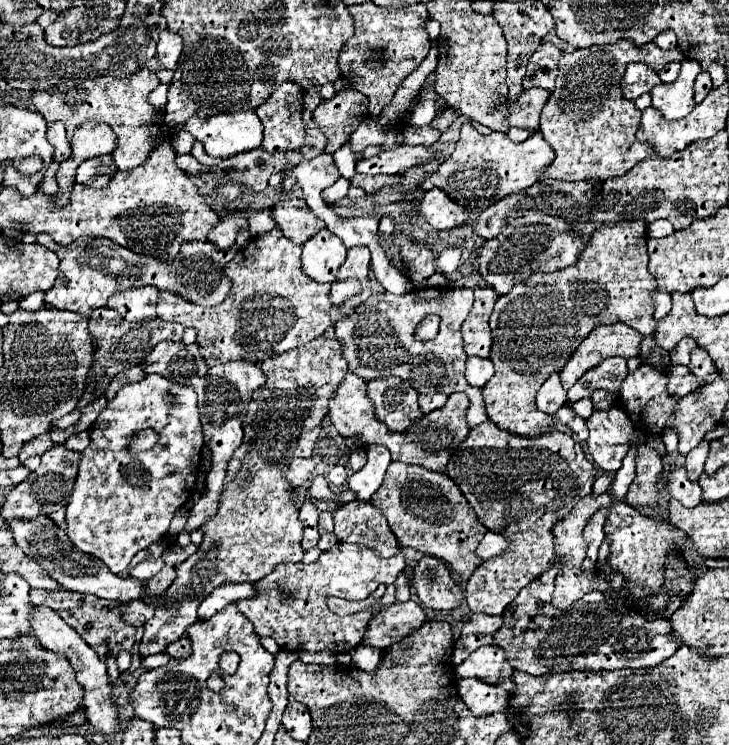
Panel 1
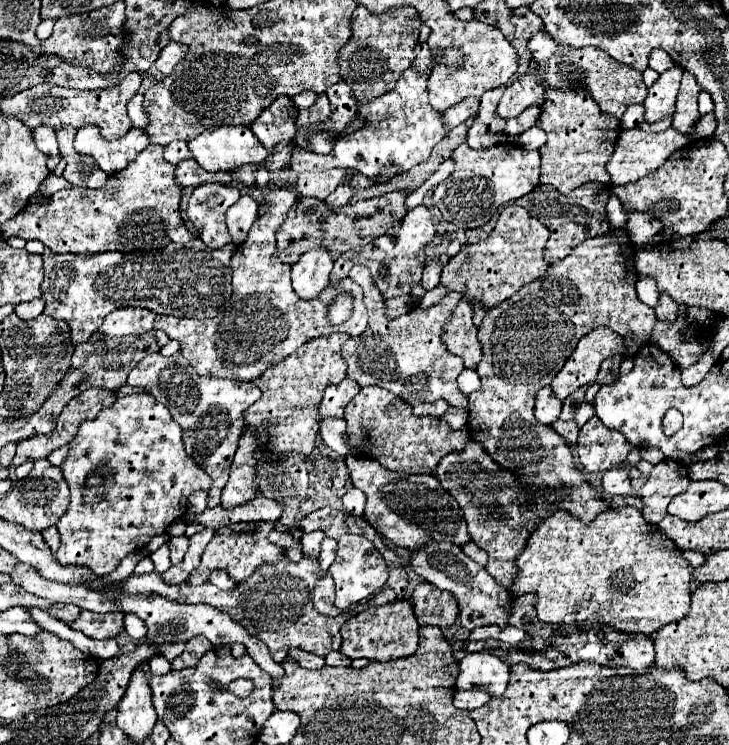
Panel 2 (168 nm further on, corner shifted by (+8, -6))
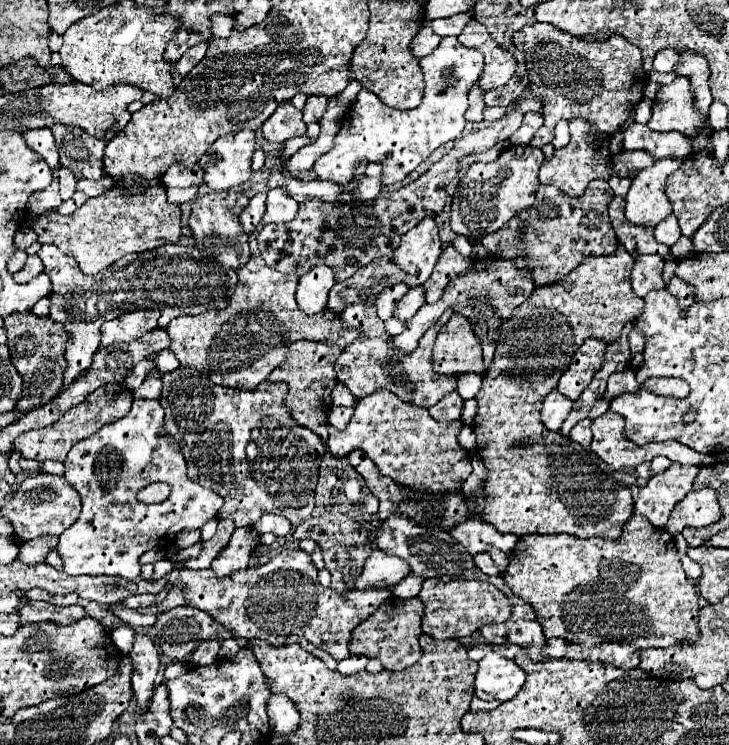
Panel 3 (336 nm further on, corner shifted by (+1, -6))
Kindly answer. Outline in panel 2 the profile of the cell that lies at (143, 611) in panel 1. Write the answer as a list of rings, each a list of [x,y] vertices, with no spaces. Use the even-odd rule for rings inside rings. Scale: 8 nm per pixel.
[[[81,610],[77,620],[69,624],[73,630],[81,630],[89,638],[107,640],[115,638],[123,630],[123,614],[121,612],[109,612],[109,614],[95,614],[89,610]]]

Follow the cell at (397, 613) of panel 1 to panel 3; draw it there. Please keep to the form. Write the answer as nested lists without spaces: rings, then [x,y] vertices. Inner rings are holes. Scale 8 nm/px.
[[[390,598],[380,610],[370,614],[364,622],[360,622],[352,630],[352,640],[348,648],[352,654],[362,654],[380,660],[386,670],[410,668],[424,654],[418,644],[418,638],[422,634],[422,614],[424,614],[424,604],[420,598],[410,598],[410,600]]]

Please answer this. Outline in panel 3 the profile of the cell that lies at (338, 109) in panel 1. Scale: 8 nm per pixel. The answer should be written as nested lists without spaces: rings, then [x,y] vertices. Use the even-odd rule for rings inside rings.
[[[308,96],[308,102],[304,106],[304,122],[320,122],[320,118],[324,116],[326,108],[328,108],[328,98],[326,96]]]

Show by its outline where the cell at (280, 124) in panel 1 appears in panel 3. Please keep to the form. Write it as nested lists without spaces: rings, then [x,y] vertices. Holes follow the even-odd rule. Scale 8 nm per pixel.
[[[282,102],[278,110],[262,124],[262,134],[268,142],[284,144],[294,136],[306,134],[306,124],[302,120],[302,112],[296,110],[290,102]]]

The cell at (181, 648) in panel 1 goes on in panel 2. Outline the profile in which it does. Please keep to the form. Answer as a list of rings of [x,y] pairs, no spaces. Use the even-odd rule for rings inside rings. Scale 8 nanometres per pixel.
[[[195,636],[193,640],[187,642],[187,648],[181,656],[177,656],[173,662],[171,662],[171,668],[173,670],[181,670],[181,668],[189,668],[189,666],[197,666],[197,662],[201,660],[201,656],[211,650],[211,642],[205,638],[205,636]]]

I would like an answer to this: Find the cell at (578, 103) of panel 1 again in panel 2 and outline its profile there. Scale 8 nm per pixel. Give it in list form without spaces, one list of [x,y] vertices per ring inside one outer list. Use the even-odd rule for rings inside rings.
[[[545,90],[545,104],[539,126],[547,132],[547,144],[539,150],[541,154],[541,184],[551,184],[561,194],[569,194],[585,182],[597,180],[609,184],[605,170],[607,160],[613,154],[619,122],[603,114],[591,96],[581,90]]]

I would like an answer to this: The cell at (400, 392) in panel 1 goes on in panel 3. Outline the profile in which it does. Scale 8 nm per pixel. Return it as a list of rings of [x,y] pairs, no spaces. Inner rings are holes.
[[[378,390],[358,400],[354,416],[346,430],[330,426],[328,450],[336,458],[348,456],[352,450],[366,452],[382,474],[414,490],[432,492],[458,492],[460,482],[472,472],[470,454],[458,444],[462,422],[438,422],[426,408],[406,404],[390,390]]]

